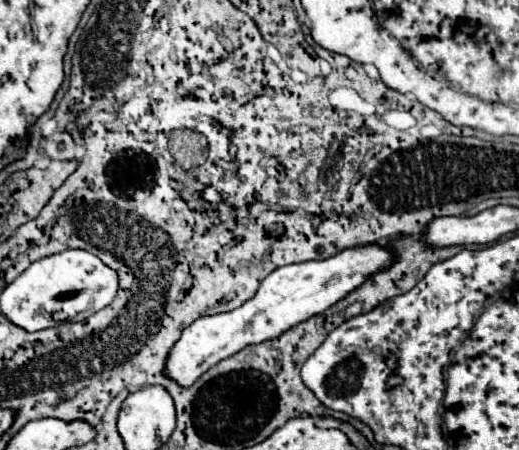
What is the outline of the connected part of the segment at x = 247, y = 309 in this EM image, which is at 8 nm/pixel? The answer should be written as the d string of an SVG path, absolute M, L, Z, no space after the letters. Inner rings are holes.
M354 247L346 249L324 261L306 261L298 265L284 265L272 271L252 299L234 311L206 315L188 325L180 339L172 345L168 359L164 361L162 375L176 381L180 387L192 387L210 367L222 359L242 351L248 345L258 345L268 339L280 337L294 325L326 311L336 301L354 291L366 277L386 269L392 263L392 255L382 247Z

